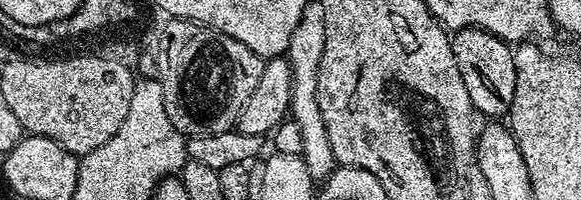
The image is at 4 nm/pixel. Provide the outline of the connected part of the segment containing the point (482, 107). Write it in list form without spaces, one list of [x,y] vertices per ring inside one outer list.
[[[459,30],[452,35],[455,64],[459,64],[459,76],[463,76],[463,84],[467,84],[467,96],[471,96],[471,104],[478,115],[486,114],[489,120],[501,120],[508,115],[515,96],[515,60],[514,47],[502,38],[488,34],[485,30]]]

